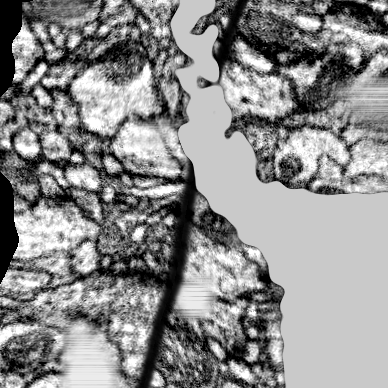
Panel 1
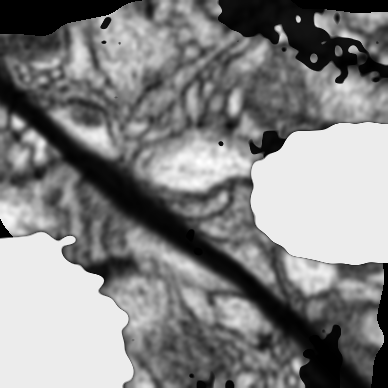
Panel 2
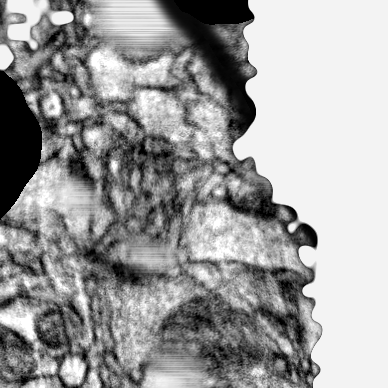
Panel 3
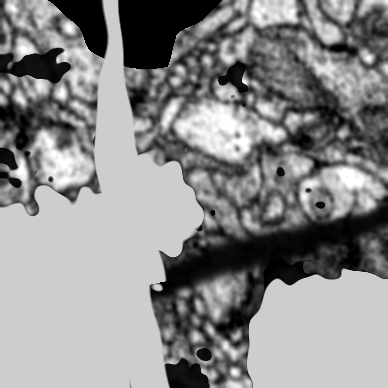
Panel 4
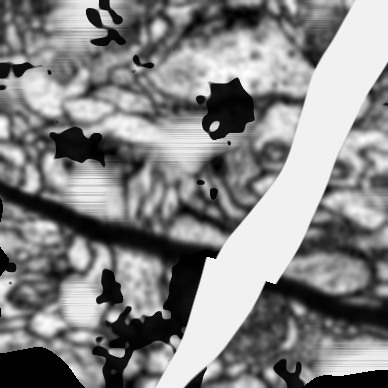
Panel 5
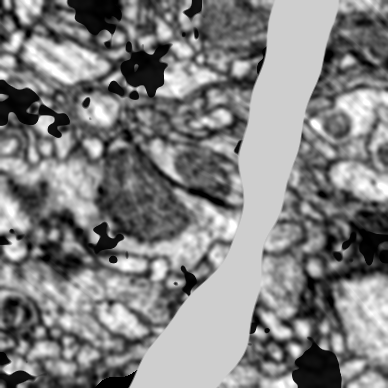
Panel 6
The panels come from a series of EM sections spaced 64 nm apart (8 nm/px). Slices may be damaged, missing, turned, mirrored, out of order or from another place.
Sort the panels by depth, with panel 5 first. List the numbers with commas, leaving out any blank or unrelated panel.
5, 3, 1, 2, 4, 6

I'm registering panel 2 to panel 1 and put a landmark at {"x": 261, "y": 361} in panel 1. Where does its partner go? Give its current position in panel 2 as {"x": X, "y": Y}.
{"x": 281, "y": 345}

